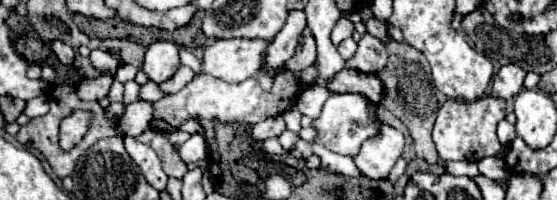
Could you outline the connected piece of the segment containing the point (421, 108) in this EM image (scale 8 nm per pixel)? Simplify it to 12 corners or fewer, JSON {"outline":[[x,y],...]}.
{"outline":[[388,38],[382,106],[414,138],[416,156],[438,162],[436,112],[426,56]]}

